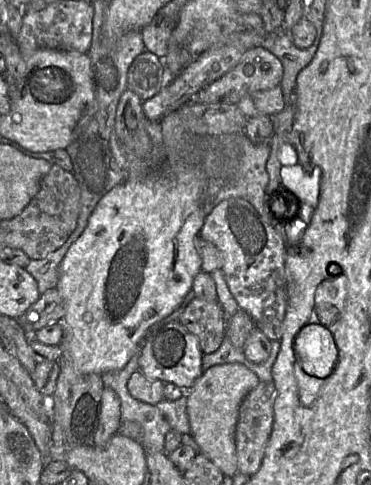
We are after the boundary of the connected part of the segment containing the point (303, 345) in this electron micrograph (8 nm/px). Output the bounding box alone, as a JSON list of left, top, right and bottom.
[295,324,338,378]

